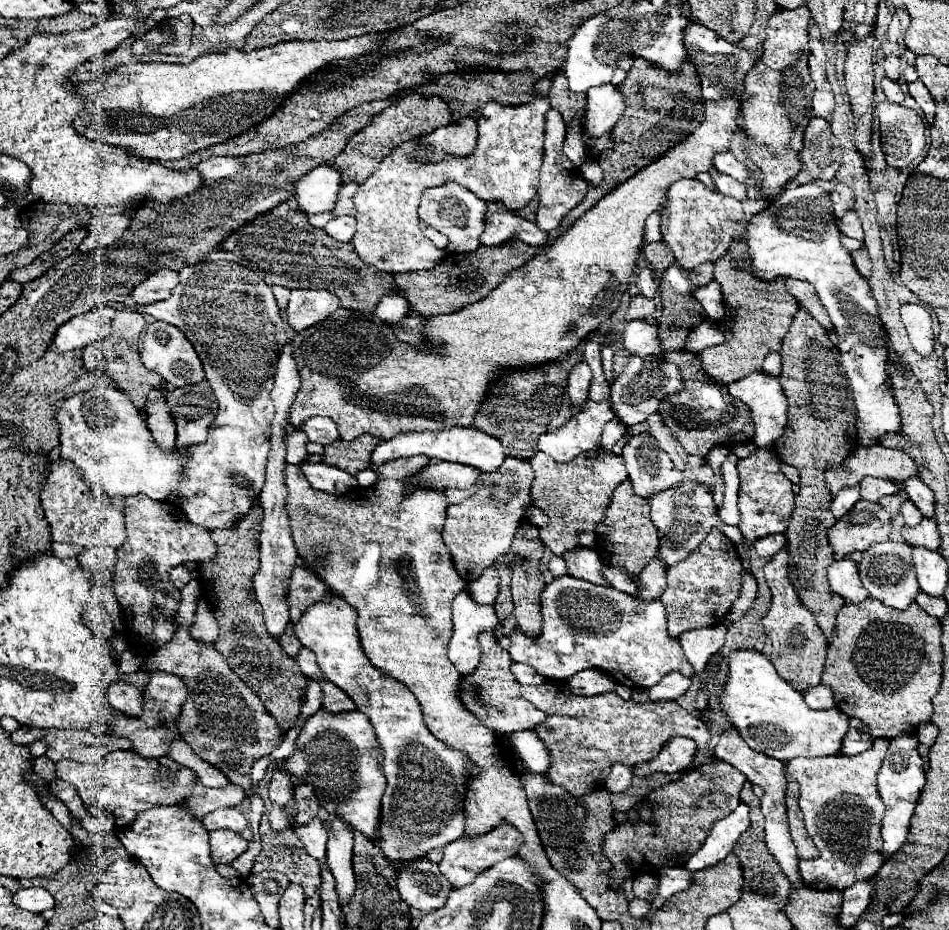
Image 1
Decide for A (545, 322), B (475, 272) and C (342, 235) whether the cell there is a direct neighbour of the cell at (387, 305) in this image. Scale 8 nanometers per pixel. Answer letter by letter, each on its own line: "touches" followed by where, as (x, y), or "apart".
A: touches (381, 318)
B: touches (406, 299)
C: apart

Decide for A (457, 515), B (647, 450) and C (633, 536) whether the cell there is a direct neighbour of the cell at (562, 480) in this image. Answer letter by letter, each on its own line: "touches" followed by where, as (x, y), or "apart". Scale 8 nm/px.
A: touches (532, 481)
B: touches (625, 465)
C: touches (609, 504)

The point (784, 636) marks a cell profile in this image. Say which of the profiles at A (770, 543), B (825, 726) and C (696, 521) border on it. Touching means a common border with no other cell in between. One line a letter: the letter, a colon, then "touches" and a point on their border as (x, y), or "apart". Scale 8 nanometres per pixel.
A: touches (777, 552)
B: touches (780, 675)
C: apart

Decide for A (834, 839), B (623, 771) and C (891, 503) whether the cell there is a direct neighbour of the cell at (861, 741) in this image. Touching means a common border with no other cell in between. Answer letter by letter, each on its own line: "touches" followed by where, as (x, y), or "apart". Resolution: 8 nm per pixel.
A: touches (859, 752)
B: apart
C: apart

